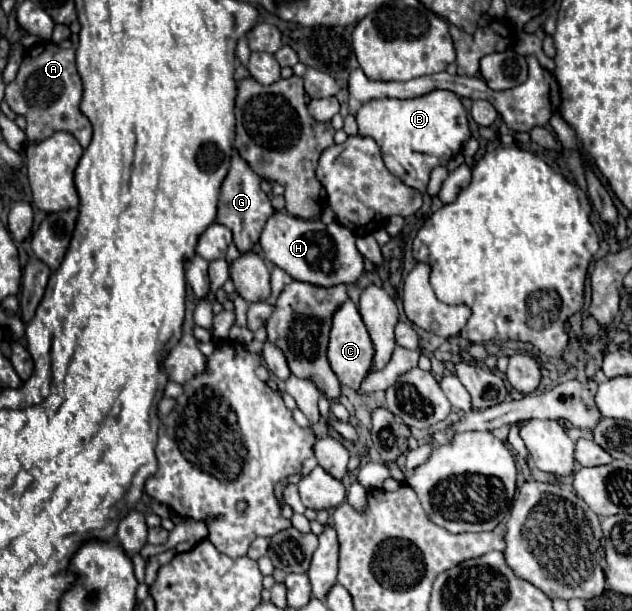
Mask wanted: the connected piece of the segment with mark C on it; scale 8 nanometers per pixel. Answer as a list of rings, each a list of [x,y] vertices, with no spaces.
[[[347,299],[343,303],[343,307],[333,315],[333,327],[331,327],[331,339],[329,339],[327,355],[329,355],[331,369],[335,371],[339,381],[345,387],[357,389],[361,385],[361,381],[365,379],[369,367],[371,367],[373,343],[371,343],[371,337],[367,333],[365,323],[363,323],[363,319],[361,319],[361,315],[359,315],[359,311],[357,311],[357,307],[353,305],[351,299]]]

